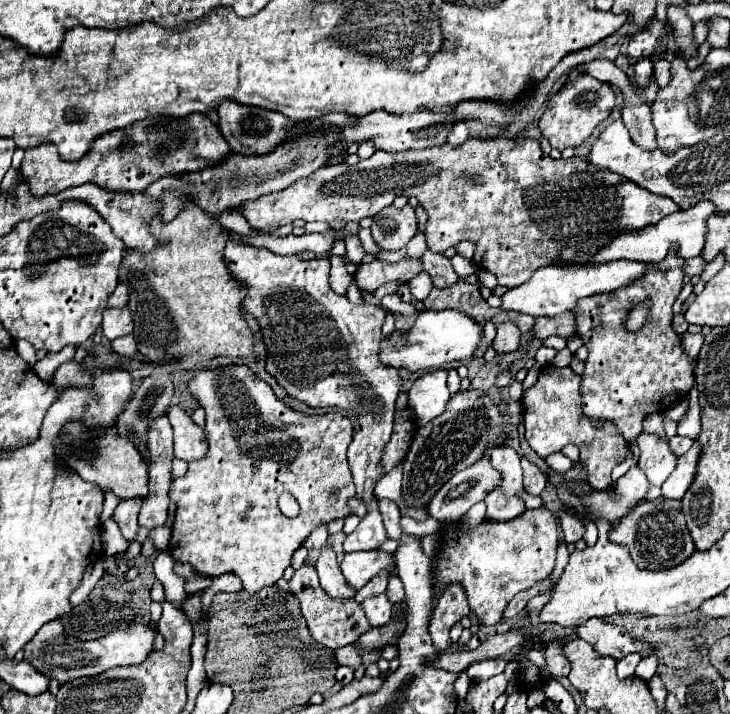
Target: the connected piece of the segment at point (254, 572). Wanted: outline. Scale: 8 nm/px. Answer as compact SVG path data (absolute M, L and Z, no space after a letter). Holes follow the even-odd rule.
M245 365L199 371L189 383L189 391L207 413L205 435L209 453L201 461L189 463L187 475L173 481L171 501L177 503L177 511L169 553L177 563L191 565L203 577L235 573L249 593L257 593L283 577L291 555L313 529L351 515L347 501L355 497L355 483L347 465L347 447L353 439L353 423L341 413L307 415L293 411L275 397L269 383ZM283 491L299 501L301 511L295 519L287 519L279 511L277 499Z

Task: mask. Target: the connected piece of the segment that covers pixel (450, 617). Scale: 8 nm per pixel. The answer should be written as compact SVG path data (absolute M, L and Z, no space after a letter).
M449 585L447 591L439 597L431 623L429 623L429 633L431 633L433 645L439 651L449 651L449 647L451 647L450 629L457 621L461 621L465 617L465 609L469 609L465 591L461 589L461 585Z

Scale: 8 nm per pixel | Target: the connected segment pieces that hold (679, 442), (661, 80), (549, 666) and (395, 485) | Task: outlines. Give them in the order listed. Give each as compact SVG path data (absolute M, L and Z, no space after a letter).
M675 435L673 439L669 439L669 443L671 443L671 449L673 449L677 455L683 455L683 453L687 453L687 451L689 451L689 447L693 445L693 439Z
M659 59L657 63L655 63L655 69L653 69L653 75L655 75L655 81L657 81L657 85L661 87L661 85L669 85L669 61L667 59Z
M557 639L545 647L545 671L541 675L551 677L567 677L569 675L569 661L561 655L561 645L565 645L565 639Z
M401 465L395 467L393 471L389 471L387 475L383 475L377 485L375 485L375 497L377 499L391 499L397 505L403 505L401 501Z

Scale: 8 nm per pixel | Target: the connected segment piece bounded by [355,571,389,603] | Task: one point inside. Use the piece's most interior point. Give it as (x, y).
(378, 584)

